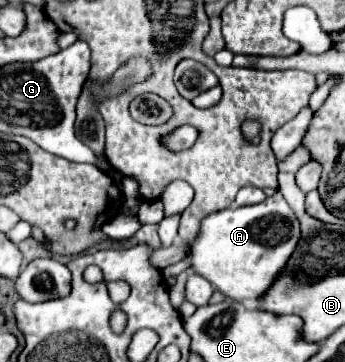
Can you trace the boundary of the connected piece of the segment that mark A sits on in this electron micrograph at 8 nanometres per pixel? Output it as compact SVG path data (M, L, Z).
M275 192L275 196L265 198L261 204L227 208L207 216L201 222L199 238L191 244L187 260L197 274L205 276L231 300L243 302L247 308L259 308L263 294L287 266L297 244L299 220L285 198Z

